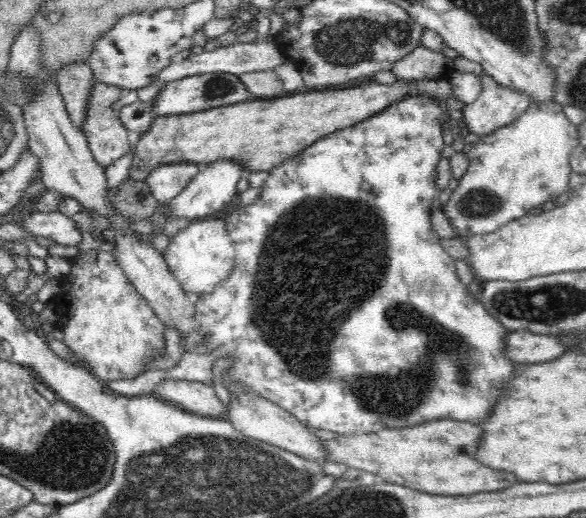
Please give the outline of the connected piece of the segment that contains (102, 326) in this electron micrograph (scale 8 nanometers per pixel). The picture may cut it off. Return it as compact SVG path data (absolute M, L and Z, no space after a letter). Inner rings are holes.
M89 249L67 260L71 265L70 272L55 277L62 288L57 292L60 304L55 306L59 312L57 327L64 332L63 344L77 354L83 367L105 384L109 381L136 378L146 372L145 365L150 359L164 359L166 327L146 299L138 294L115 257L106 251Z

